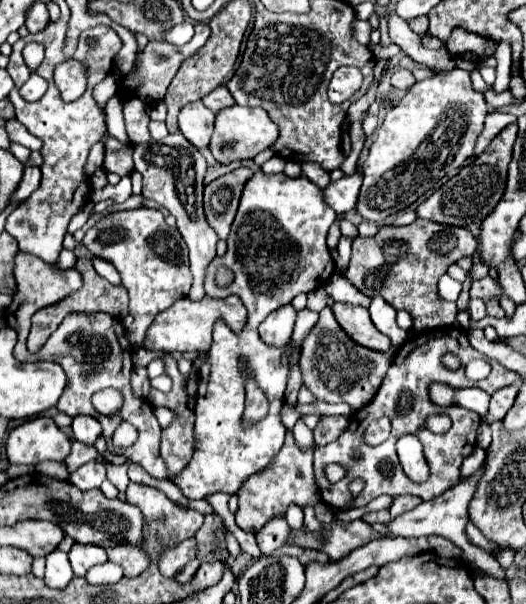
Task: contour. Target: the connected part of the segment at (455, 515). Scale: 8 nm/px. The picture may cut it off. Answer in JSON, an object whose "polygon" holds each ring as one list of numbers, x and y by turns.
{"polygon":[[479,473,475,477,471,477,471,481,459,481,459,485,455,485,453,489,449,489,447,493,443,493,443,497,435,497,435,501,425,501,421,505,417,505,415,509,391,519,385,527,391,535,401,535,401,537,421,537,421,535,441,535,449,541,453,541,461,551,461,559,489,575,493,575,495,579,505,579,505,571,499,567,499,563,495,561,493,555,487,555,483,549,475,547,467,533,465,533,465,525,469,523,469,513,467,513,467,507,469,507,469,501,475,493,475,485,479,481]]}

